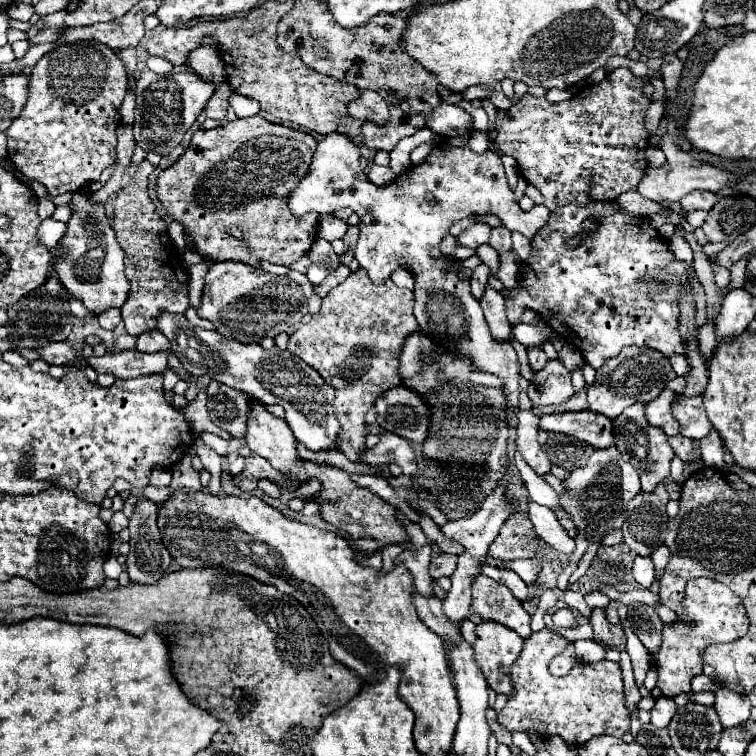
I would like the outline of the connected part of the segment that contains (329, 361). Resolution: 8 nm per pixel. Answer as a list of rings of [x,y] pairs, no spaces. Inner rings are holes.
[[[357,269],[323,299],[321,311],[289,337],[287,349],[319,371],[319,375],[337,389],[333,401],[335,417],[341,423],[337,449],[351,461],[357,461],[359,449],[365,447],[365,413],[373,407],[377,393],[401,385],[397,357],[405,337],[417,329],[413,291],[399,289],[391,279],[383,285],[375,285],[363,269]]]

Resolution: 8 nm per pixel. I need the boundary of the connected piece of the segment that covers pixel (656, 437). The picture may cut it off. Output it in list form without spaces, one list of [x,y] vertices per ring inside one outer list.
[[[631,405],[625,409],[623,415],[619,415],[613,425],[615,425],[615,447],[621,451],[623,459],[631,463],[641,477],[641,491],[651,493],[659,483],[663,483],[669,477],[669,463],[675,457],[673,449],[667,443],[667,435],[661,429],[655,429],[647,425],[647,419],[643,417],[645,405]]]

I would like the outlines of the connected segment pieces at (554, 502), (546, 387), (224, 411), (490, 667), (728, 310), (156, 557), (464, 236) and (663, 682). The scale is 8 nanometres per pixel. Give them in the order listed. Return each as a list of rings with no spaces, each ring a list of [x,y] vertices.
[[[515,453],[513,461],[515,461],[517,469],[519,469],[519,475],[521,475],[521,479],[523,479],[527,491],[529,491],[531,501],[549,507],[549,509],[553,511],[553,515],[557,517],[557,521],[561,523],[561,527],[565,529],[565,533],[567,533],[571,539],[575,539],[575,537],[577,537],[577,527],[575,527],[575,523],[571,521],[571,515],[563,509],[563,505],[561,505],[561,501],[559,501],[559,495],[553,491],[553,487],[551,487],[543,477],[539,477],[539,475],[523,461],[521,453]]]
[[[559,359],[547,361],[547,365],[539,373],[535,373],[527,387],[527,395],[535,407],[565,403],[573,397],[573,393],[571,373]]]
[[[211,381],[207,387],[207,409],[217,427],[231,437],[243,437],[247,429],[247,409],[251,409],[251,401],[243,391]]]
[[[483,621],[475,627],[475,661],[481,665],[489,687],[505,697],[511,697],[511,665],[519,657],[523,639],[503,625]]]
[[[733,289],[725,295],[719,317],[715,319],[715,339],[717,343],[733,341],[739,337],[755,317],[755,299],[743,289]]]
[[[139,501],[135,505],[133,517],[129,521],[129,531],[131,531],[131,539],[129,539],[131,551],[129,551],[127,561],[125,561],[129,579],[133,583],[157,583],[169,571],[173,559],[161,543],[161,535],[157,529],[157,505],[153,501]]]
[[[475,223],[475,225],[471,225],[469,229],[465,229],[459,237],[455,237],[455,241],[457,241],[457,245],[477,249],[479,245],[483,245],[483,243],[489,241],[489,235],[491,235],[491,227],[489,227],[489,225],[485,225],[485,223]]]
[[[691,579],[687,583],[683,605],[695,625],[687,625],[683,621],[675,625],[665,625],[663,645],[659,653],[651,655],[653,665],[659,671],[659,689],[663,695],[691,693],[691,679],[703,673],[701,653],[707,643],[729,643],[743,637],[743,633],[747,633],[745,607],[741,599],[723,583],[717,583],[713,579]]]

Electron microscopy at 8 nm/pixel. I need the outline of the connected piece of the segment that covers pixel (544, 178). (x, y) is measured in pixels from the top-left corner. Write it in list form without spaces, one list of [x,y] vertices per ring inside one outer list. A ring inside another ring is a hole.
[[[621,67],[609,73],[601,83],[589,85],[575,97],[561,103],[549,103],[547,99],[537,99],[527,93],[513,103],[509,111],[505,111],[495,143],[503,153],[515,157],[521,177],[541,191],[543,205],[547,209],[567,205],[567,201],[583,201],[583,205],[591,201],[611,201],[621,193],[635,191],[647,169],[643,148],[649,139],[643,119],[651,99],[643,95],[645,83],[645,79],[635,77],[629,69]]]

